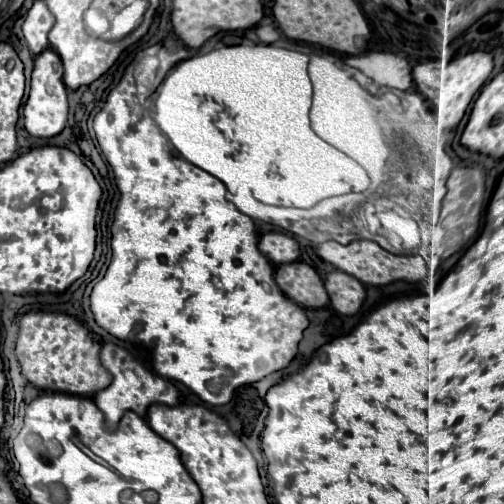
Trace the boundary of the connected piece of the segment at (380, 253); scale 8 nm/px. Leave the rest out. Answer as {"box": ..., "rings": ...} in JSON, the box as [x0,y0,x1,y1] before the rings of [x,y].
{"box":[318,241,426,285],"rings":[[[324,241],[318,247],[318,255],[332,263],[336,269],[356,277],[358,281],[362,281],[364,285],[388,285],[394,281],[408,281],[408,283],[418,283],[426,277],[426,261],[420,255],[394,255],[384,251],[378,243],[374,241],[352,241],[348,245],[340,245],[336,241]]]}

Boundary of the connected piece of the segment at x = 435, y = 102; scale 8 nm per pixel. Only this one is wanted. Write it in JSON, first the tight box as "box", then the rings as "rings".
{"box":[414,51,492,129],"rings":[[[472,51],[450,63],[440,61],[424,61],[414,67],[414,85],[416,89],[432,103],[436,125],[442,129],[456,129],[462,121],[472,97],[486,83],[492,73],[492,55],[486,51]]]}

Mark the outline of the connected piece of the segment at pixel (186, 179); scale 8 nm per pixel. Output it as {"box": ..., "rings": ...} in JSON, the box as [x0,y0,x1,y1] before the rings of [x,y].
{"box":[90,65,308,405],"rings":[[[130,65],[126,69],[122,81],[108,95],[104,109],[94,117],[94,131],[96,131],[98,145],[104,153],[106,161],[110,163],[110,167],[114,171],[116,185],[120,189],[120,199],[116,205],[114,223],[112,223],[112,261],[108,265],[104,279],[100,279],[90,293],[90,307],[94,313],[94,321],[102,329],[106,329],[112,337],[122,339],[122,341],[130,341],[132,345],[138,345],[138,347],[144,347],[146,351],[150,351],[150,363],[158,375],[184,383],[204,403],[210,403],[210,405],[226,405],[238,387],[256,383],[256,381],[264,379],[266,375],[288,367],[290,361],[296,357],[298,343],[302,339],[304,329],[308,327],[308,317],[306,317],[304,309],[300,305],[294,305],[294,301],[290,301],[278,289],[278,285],[274,281],[272,263],[266,257],[262,257],[262,253],[258,253],[258,235],[254,229],[254,221],[248,215],[240,213],[230,201],[226,201],[224,183],[218,181],[216,177],[212,177],[210,173],[202,171],[200,167],[188,163],[184,157],[180,157],[178,151],[168,141],[168,137],[158,129],[158,125],[154,123],[154,119],[148,113],[146,95],[140,95],[136,89],[134,65]]]}

